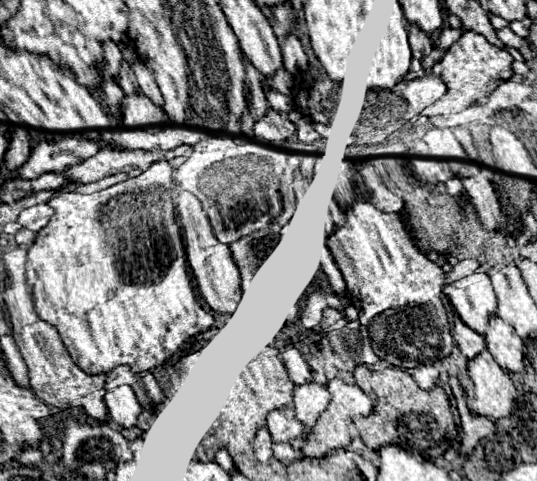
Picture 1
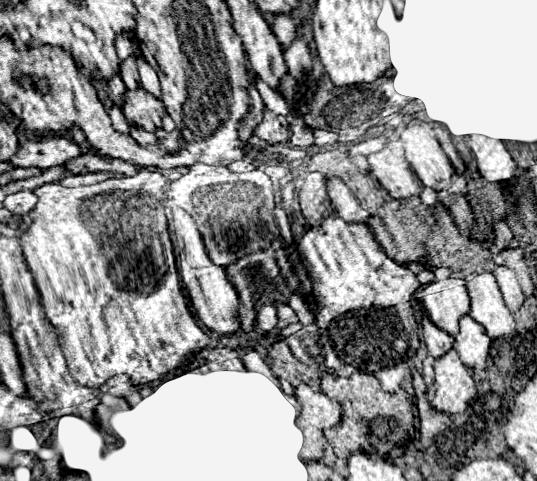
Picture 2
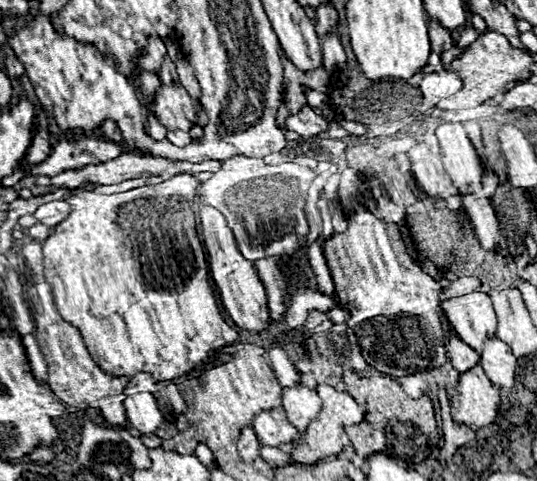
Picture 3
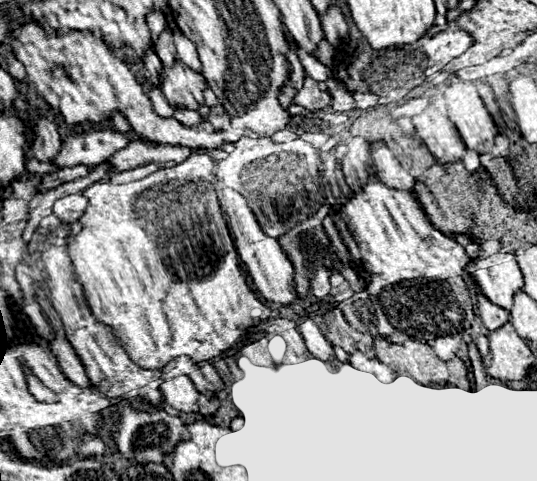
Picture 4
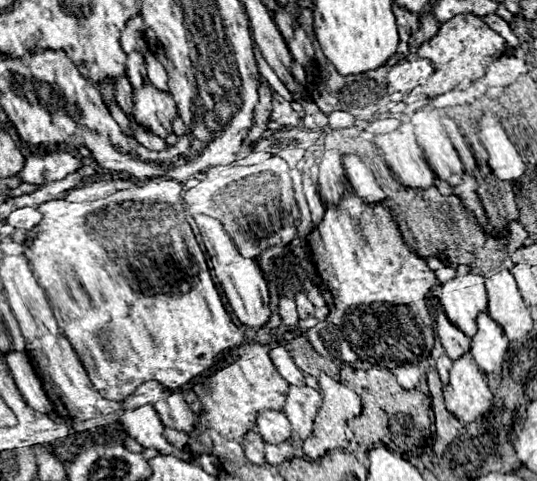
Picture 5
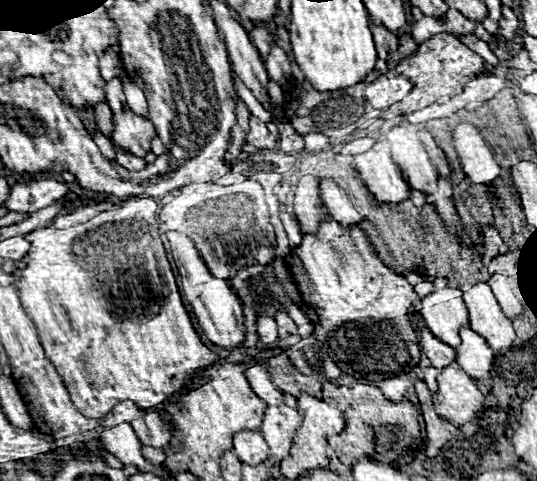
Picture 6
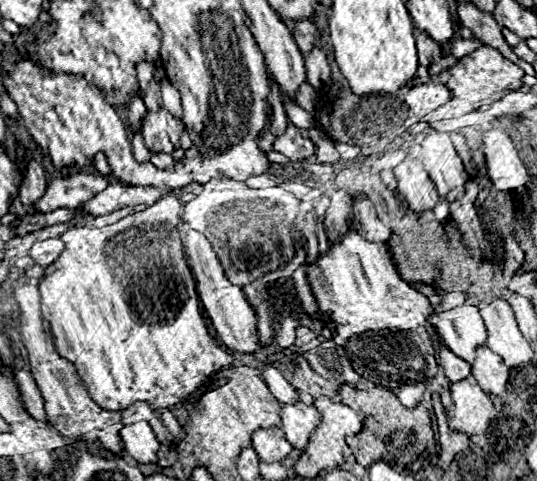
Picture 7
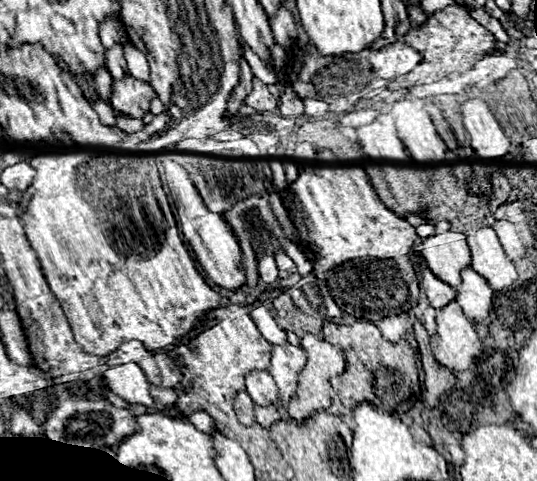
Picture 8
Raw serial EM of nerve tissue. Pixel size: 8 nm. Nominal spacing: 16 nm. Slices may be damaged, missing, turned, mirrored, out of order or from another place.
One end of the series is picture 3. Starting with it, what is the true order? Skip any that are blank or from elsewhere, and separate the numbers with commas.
3, 1, 7, 4, 2, 8, 6, 5

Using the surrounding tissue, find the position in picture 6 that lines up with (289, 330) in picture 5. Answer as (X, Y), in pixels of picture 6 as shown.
(268, 348)

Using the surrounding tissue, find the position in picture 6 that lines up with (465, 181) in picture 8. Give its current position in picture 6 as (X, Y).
(457, 235)

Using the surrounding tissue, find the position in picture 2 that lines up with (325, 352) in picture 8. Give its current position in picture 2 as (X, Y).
(321, 404)

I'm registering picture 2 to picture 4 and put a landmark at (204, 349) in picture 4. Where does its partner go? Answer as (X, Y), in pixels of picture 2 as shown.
(143, 370)

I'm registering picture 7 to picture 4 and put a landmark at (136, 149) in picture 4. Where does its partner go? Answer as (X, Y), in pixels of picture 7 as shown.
(112, 193)

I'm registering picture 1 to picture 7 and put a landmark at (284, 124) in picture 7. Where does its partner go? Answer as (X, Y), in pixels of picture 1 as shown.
(262, 107)

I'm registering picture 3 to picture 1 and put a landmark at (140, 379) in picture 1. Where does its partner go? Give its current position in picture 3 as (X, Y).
(162, 388)

